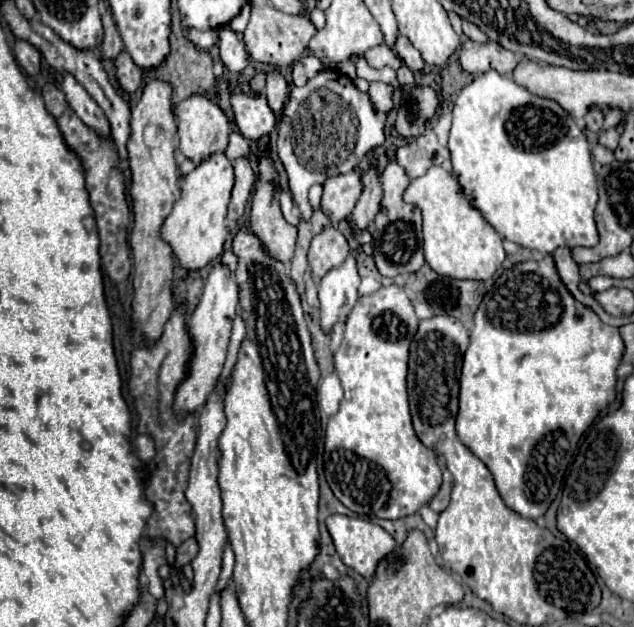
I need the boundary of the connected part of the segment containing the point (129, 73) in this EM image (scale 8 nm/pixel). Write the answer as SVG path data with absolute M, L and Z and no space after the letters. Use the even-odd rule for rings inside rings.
M134 61L132 63L126 63L124 67L126 69L124 69L122 77L118 73L118 81L120 81L122 87L128 87L128 93L134 93L142 85L142 71L140 71L140 67Z

